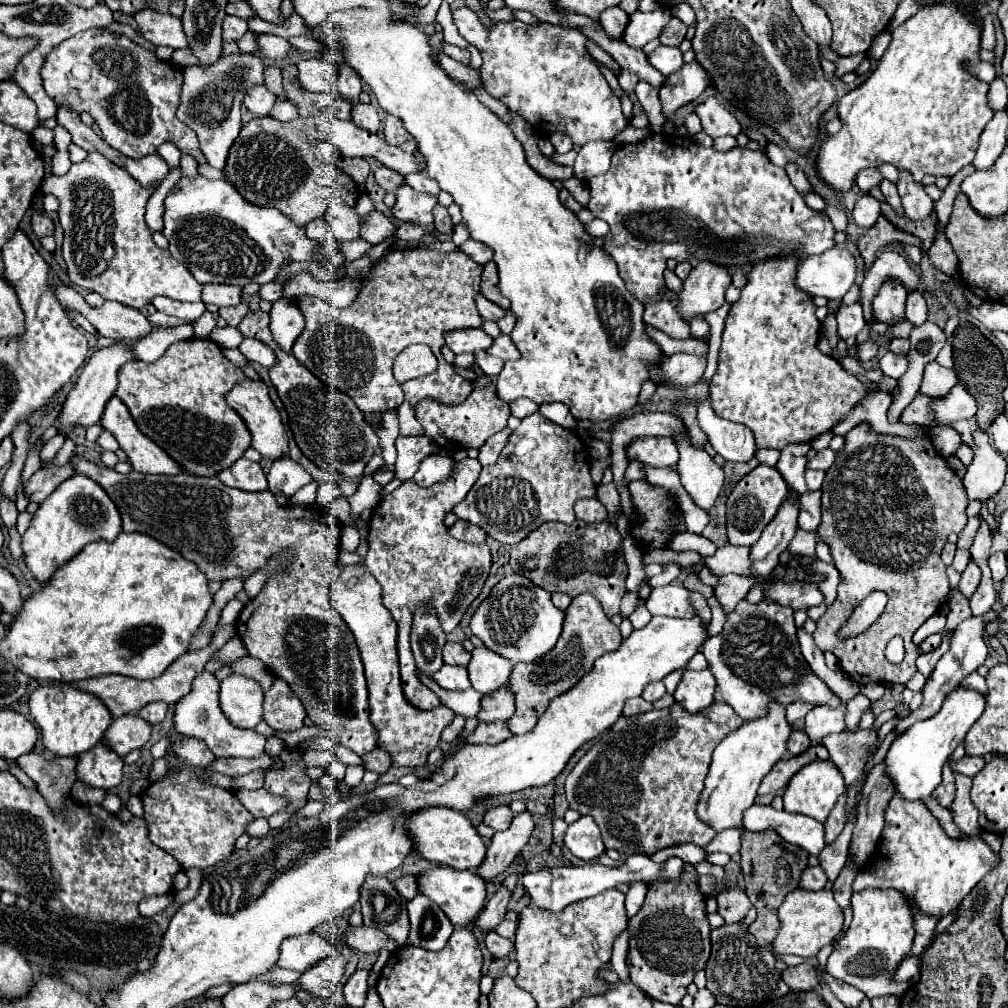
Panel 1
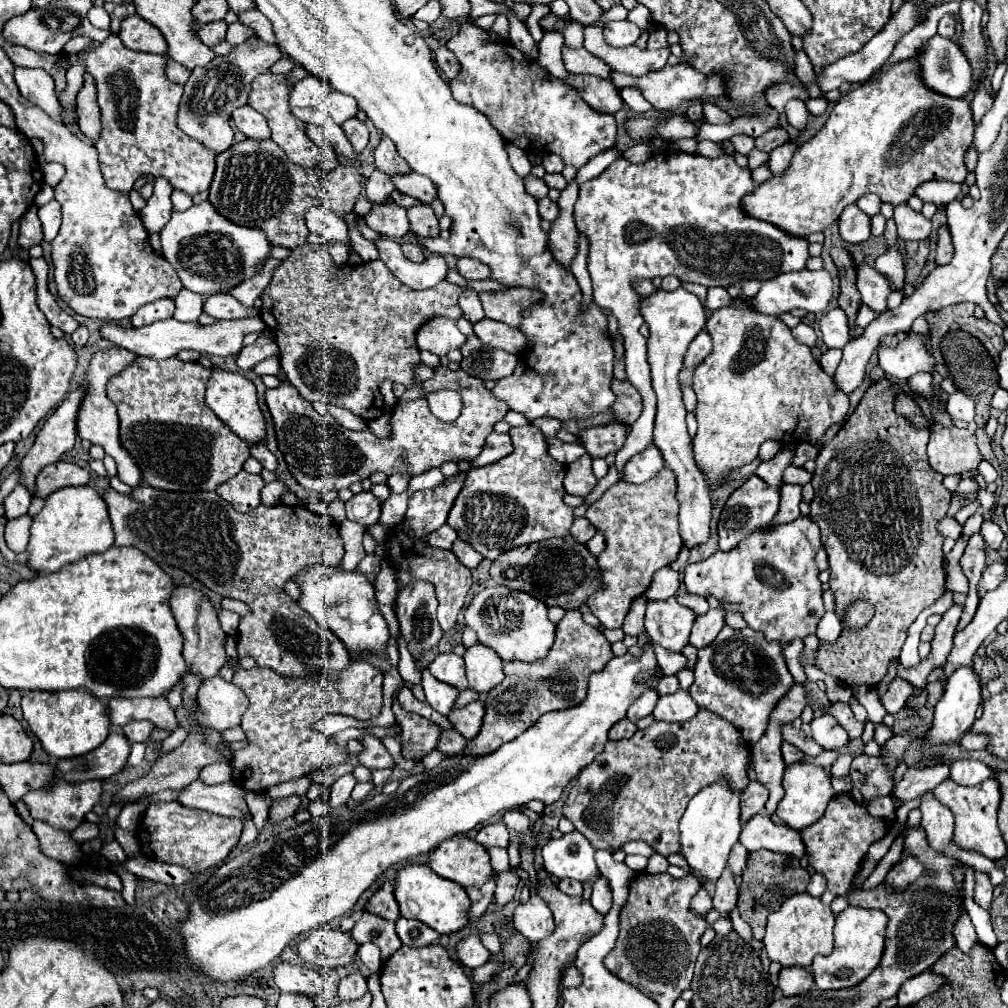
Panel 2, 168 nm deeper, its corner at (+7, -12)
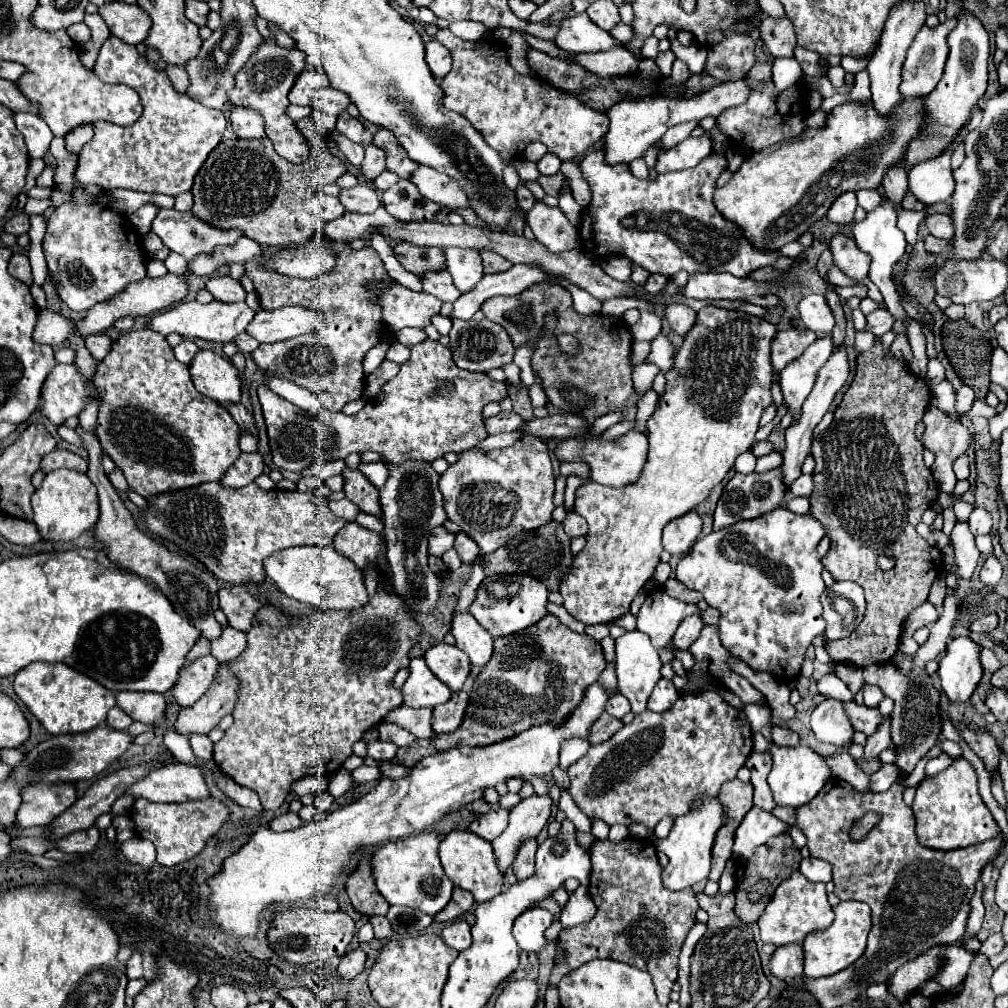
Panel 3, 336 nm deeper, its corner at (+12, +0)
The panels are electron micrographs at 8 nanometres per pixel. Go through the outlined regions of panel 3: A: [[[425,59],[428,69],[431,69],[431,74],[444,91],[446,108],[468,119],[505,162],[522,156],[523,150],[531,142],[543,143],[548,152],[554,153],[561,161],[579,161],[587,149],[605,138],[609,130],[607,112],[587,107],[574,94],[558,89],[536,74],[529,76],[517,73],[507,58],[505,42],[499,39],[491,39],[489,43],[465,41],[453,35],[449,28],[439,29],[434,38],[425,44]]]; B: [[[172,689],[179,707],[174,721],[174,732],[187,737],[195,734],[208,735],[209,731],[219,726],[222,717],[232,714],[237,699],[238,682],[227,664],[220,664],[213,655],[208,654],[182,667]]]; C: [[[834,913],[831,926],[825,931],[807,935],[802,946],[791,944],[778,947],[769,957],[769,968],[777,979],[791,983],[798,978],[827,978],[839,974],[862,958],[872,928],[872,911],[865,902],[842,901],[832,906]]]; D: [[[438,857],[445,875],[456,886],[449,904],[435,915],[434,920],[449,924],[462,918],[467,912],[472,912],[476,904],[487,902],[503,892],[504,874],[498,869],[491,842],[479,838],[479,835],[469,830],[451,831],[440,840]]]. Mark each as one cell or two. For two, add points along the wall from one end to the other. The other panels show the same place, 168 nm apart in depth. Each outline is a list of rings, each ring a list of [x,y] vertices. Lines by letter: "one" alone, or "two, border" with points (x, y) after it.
A: two, border (434, 38), (450, 52), (451, 56), (450, 69), (438, 80)
B: two, border (220, 664), (217, 671), (217, 679), (206, 690), (205, 694), (189, 706), (179, 708)
C: two, border (802, 946), (803, 961), (803, 976)
D: two, border (456, 886), (458, 885), (468, 890), (476, 903)

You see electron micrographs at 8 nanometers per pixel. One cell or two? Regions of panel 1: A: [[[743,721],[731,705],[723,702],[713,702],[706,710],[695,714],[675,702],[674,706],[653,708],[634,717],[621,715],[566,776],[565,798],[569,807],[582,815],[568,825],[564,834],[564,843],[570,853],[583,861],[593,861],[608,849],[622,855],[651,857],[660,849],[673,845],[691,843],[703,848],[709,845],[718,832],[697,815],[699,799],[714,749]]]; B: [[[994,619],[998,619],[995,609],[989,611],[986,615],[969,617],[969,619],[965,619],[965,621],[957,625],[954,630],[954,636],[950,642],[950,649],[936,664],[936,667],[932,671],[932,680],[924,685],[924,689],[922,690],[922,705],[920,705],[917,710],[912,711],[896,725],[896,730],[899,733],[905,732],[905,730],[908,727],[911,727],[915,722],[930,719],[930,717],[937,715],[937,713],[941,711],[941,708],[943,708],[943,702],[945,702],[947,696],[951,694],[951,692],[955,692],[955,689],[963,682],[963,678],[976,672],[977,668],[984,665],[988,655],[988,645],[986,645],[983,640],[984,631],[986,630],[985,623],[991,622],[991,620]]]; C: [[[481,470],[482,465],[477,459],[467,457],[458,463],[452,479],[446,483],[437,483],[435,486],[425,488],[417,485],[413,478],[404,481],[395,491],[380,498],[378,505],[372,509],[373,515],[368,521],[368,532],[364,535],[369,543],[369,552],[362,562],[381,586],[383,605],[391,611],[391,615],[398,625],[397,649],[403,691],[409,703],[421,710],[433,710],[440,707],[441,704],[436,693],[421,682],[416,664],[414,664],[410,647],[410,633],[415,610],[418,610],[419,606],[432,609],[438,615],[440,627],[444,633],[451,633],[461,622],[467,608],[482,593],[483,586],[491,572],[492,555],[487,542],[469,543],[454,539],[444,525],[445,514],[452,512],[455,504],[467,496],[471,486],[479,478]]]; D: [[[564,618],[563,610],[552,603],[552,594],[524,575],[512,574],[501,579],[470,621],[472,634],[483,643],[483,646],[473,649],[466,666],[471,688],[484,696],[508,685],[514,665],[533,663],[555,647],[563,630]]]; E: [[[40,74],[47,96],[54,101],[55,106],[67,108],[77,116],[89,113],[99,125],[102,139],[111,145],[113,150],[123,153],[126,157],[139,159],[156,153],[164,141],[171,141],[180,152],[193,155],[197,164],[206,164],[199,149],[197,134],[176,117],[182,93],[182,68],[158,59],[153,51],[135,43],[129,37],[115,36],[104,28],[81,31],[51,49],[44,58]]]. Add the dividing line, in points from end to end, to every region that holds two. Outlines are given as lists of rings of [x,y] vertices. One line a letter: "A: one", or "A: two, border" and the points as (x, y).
A: two, border (582, 816), (588, 814), (594, 820), (606, 849)
B: one
C: one
D: two, border (483, 646), (500, 654), (513, 665)
E: one

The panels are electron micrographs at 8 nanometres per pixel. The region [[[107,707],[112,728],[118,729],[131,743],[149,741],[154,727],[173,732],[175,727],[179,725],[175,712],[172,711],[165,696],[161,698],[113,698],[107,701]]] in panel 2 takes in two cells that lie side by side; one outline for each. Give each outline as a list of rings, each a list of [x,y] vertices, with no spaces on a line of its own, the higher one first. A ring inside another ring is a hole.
[[[165,696],[161,698],[113,698],[107,701],[110,713],[111,726],[121,729],[126,723],[145,720],[173,732],[179,725],[175,712]]]
[[[145,720],[132,721],[122,726],[119,731],[125,735],[126,740],[131,743],[147,742],[152,734],[154,724],[145,722]]]

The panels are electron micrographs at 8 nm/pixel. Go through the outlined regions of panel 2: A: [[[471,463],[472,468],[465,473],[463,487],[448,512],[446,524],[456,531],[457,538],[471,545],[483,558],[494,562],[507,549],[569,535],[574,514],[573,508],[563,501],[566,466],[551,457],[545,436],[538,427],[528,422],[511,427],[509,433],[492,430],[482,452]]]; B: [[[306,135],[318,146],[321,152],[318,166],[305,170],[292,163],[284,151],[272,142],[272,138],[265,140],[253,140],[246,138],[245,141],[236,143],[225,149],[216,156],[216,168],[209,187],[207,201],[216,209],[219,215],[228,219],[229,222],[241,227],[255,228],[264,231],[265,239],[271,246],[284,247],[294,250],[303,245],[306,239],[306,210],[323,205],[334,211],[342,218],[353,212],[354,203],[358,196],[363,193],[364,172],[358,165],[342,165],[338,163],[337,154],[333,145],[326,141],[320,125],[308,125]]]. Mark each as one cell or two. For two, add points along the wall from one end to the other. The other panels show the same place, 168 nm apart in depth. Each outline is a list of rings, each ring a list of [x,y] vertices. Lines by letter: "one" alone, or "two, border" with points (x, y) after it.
A: two, border (509, 433), (513, 446), (509, 454), (484, 466), (472, 466)
B: one

